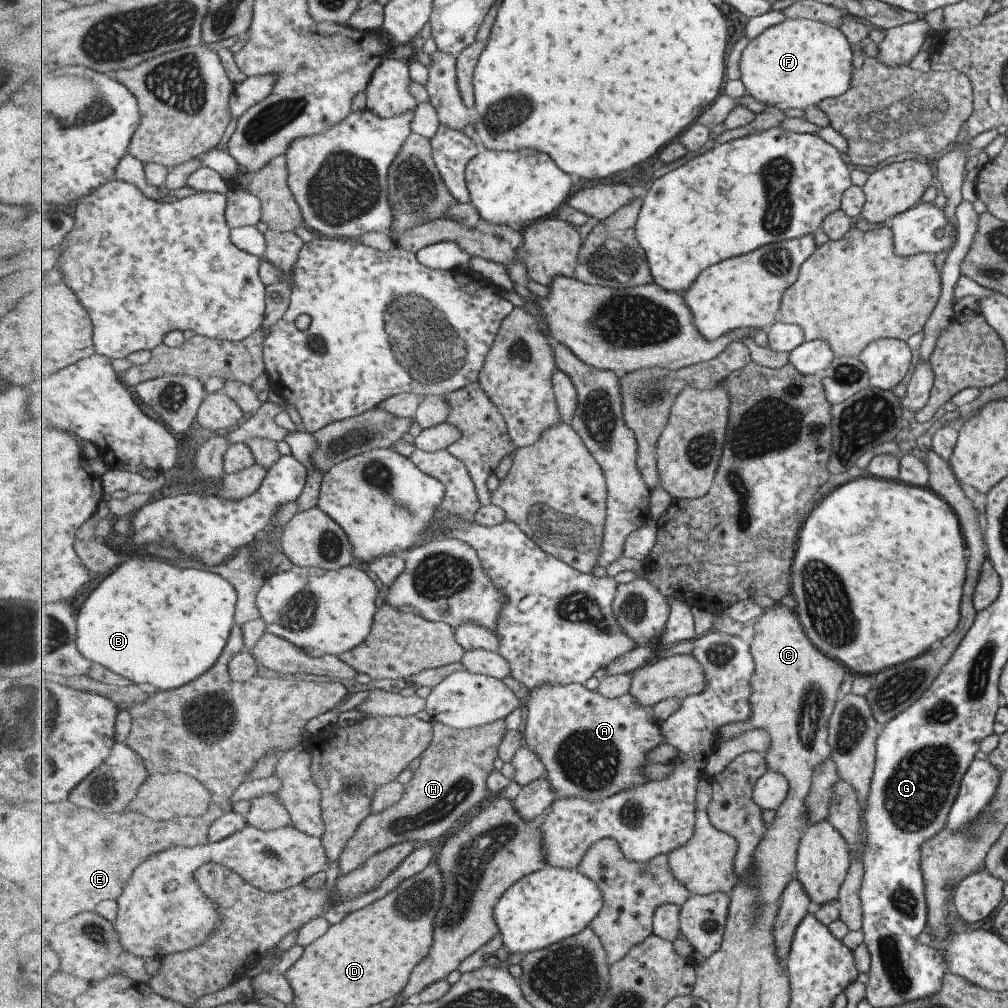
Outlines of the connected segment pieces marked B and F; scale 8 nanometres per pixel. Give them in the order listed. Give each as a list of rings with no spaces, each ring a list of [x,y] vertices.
[[[133,558],[104,577],[82,604],[77,614],[78,647],[95,664],[130,678],[137,686],[159,691],[179,688],[193,683],[218,662],[236,625],[237,604],[235,585],[220,574]]]
[[[787,19],[769,27],[748,43],[740,60],[740,69],[740,80],[746,88],[746,93],[756,101],[775,106],[781,111],[789,108],[806,110],[812,104],[821,103],[823,99],[842,95],[849,88],[849,78],[852,78],[851,48],[837,28],[811,19]]]

